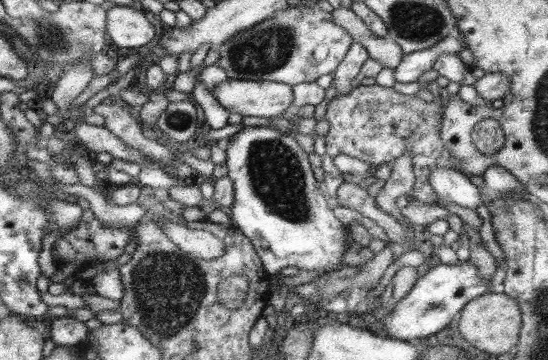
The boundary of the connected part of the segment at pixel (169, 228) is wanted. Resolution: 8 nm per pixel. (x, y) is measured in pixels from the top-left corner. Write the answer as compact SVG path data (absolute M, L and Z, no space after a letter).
M156 216L156 219L160 219L160 225L162 225L164 233L168 235L168 239L176 244L176 246L179 246L190 257L196 257L204 260L214 260L226 254L225 242L222 242L222 239L218 238L218 236L214 236L212 232L192 229L192 226L182 226L182 224L176 224L176 222L167 222L164 218L162 218L162 216Z

